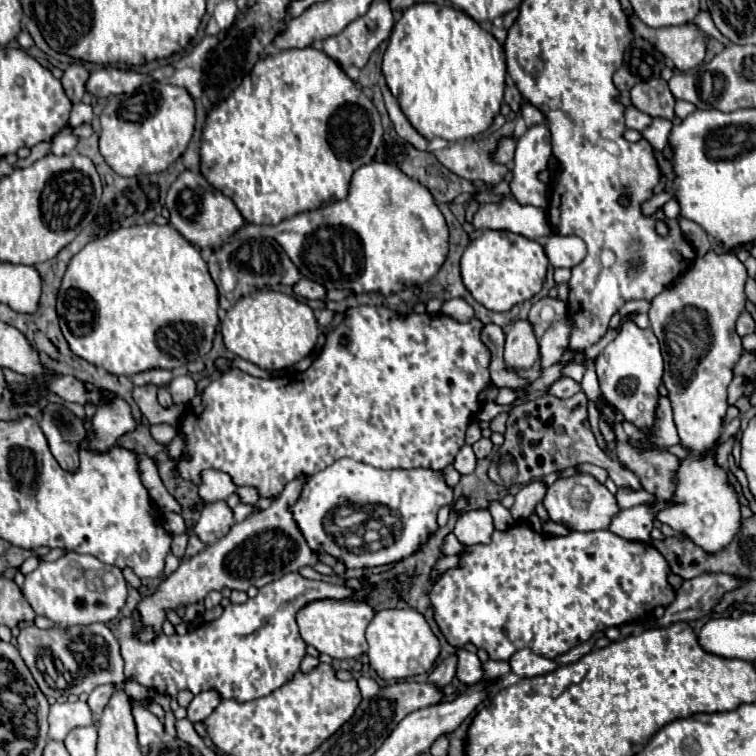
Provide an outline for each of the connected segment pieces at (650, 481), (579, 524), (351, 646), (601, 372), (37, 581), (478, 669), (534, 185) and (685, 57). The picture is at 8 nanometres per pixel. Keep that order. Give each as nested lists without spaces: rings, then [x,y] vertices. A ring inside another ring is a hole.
[[[618,441],[616,443],[618,449],[618,459],[620,463],[624,463],[644,485],[644,489],[648,493],[658,495],[658,499],[670,499],[672,491],[676,489],[676,467],[680,467],[680,459],[668,451],[662,449],[636,449],[632,447],[628,441]]]
[[[574,475],[570,479],[558,479],[554,485],[548,487],[542,503],[544,503],[548,515],[550,515],[550,519],[554,523],[560,523],[560,525],[564,525],[564,527],[568,527],[572,531],[598,531],[598,529],[606,529],[610,525],[610,519],[620,511],[618,505],[616,505],[614,495],[604,485],[596,483],[596,479],[590,477],[590,475]],[[576,485],[584,485],[588,489],[588,493],[590,493],[590,501],[588,501],[588,505],[584,509],[574,507],[572,501],[570,501],[570,493],[572,493],[572,489]]]
[[[324,599],[324,601],[308,603],[304,609],[300,609],[296,615],[296,621],[300,627],[302,639],[308,645],[316,647],[320,653],[326,653],[332,659],[358,659],[368,651],[364,633],[368,623],[374,619],[374,615],[376,611],[366,603]]]
[[[626,321],[614,341],[596,359],[596,373],[600,383],[602,401],[622,413],[624,421],[636,425],[642,433],[654,431],[656,409],[658,409],[658,387],[662,385],[664,359],[656,335],[650,329],[640,329],[636,323]]]
[[[68,553],[52,563],[42,561],[38,565],[36,571],[32,571],[30,575],[26,575],[22,593],[26,597],[26,601],[32,605],[32,609],[36,611],[36,615],[46,615],[48,619],[52,619],[56,625],[60,627],[72,627],[72,625],[90,625],[96,621],[108,623],[110,619],[114,619],[118,615],[118,611],[124,607],[126,603],[126,581],[122,577],[122,571],[118,567],[106,565],[102,561],[98,561],[92,555],[80,555],[80,553]]]
[[[458,649],[458,671],[456,671],[456,677],[464,685],[478,683],[484,677],[484,669],[482,669],[482,663],[476,657],[476,653],[468,653],[466,649]]]
[[[544,123],[528,127],[528,131],[516,143],[514,169],[512,169],[512,197],[520,205],[548,207],[550,189],[546,183],[538,179],[542,171],[548,169],[552,159],[552,143],[550,131]]]
[[[638,17],[630,19],[632,29],[642,35],[644,39],[652,41],[658,51],[662,51],[680,71],[688,71],[704,61],[708,35],[696,25],[684,27],[664,27],[664,29],[650,29]]]

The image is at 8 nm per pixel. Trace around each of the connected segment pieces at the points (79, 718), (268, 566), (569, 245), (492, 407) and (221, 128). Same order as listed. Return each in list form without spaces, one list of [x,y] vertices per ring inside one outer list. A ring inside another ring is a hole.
[[[82,701],[76,703],[54,703],[50,705],[48,713],[50,731],[48,737],[54,741],[64,741],[68,731],[76,727],[86,727],[92,723],[92,713],[88,711],[88,705]]]
[[[296,479],[288,483],[282,495],[272,501],[272,505],[264,511],[256,511],[248,515],[242,523],[234,523],[226,537],[208,545],[198,555],[180,563],[176,573],[172,573],[166,581],[156,587],[156,593],[142,599],[138,603],[140,619],[144,623],[144,631],[140,633],[142,641],[154,639],[154,635],[162,629],[162,621],[166,619],[168,609],[176,609],[178,605],[190,605],[202,601],[210,591],[222,591],[224,587],[236,591],[248,591],[248,587],[264,587],[270,581],[286,573],[296,573],[302,567],[314,567],[318,563],[318,555],[308,547],[300,527],[296,527],[296,519],[290,513],[292,503],[300,497],[304,479]]]
[[[552,235],[546,241],[546,255],[548,255],[552,267],[568,267],[570,269],[584,259],[586,247],[580,237]]]
[[[486,402],[482,405],[482,409],[478,412],[477,418],[484,422],[491,421],[495,416],[502,412],[509,413],[513,409],[513,405],[498,405],[495,402]]]
[[[306,47],[306,49],[288,49],[288,51],[278,51],[278,53],[272,53],[264,59],[260,59],[252,73],[248,77],[242,79],[240,87],[226,99],[222,101],[218,107],[212,109],[212,113],[206,117],[206,127],[202,131],[202,161],[200,161],[200,169],[202,169],[202,175],[208,179],[208,183],[212,183],[214,189],[218,189],[220,193],[228,195],[238,211],[242,213],[242,217],[248,221],[248,223],[254,223],[254,225],[276,225],[288,217],[294,217],[298,213],[304,213],[304,211],[312,211],[312,209],[318,209],[326,203],[332,203],[332,201],[340,201],[340,199],[346,199],[348,195],[348,185],[350,185],[350,177],[352,173],[374,159],[374,153],[378,149],[382,141],[382,121],[380,121],[380,113],[376,111],[374,103],[364,95],[362,89],[356,87],[356,83],[342,71],[342,67],[338,65],[338,61],[334,61],[332,57],[324,55],[322,51],[314,49],[314,47]]]

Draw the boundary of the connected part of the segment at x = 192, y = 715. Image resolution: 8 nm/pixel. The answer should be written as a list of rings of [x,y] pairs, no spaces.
[[[204,691],[204,693],[198,693],[192,703],[188,705],[188,715],[186,719],[190,723],[198,723],[198,721],[204,721],[214,709],[216,705],[220,703],[220,697],[216,691]]]

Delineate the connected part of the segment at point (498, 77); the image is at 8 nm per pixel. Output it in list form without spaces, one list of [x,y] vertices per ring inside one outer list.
[[[414,3],[394,25],[384,53],[382,73],[386,77],[388,89],[400,103],[400,109],[420,135],[424,135],[428,141],[442,137],[454,143],[460,139],[476,137],[492,125],[504,99],[506,59],[504,49],[496,37],[464,11],[450,5]]]

